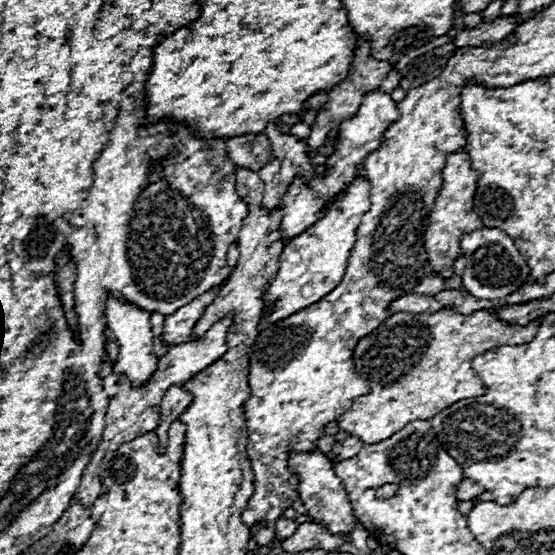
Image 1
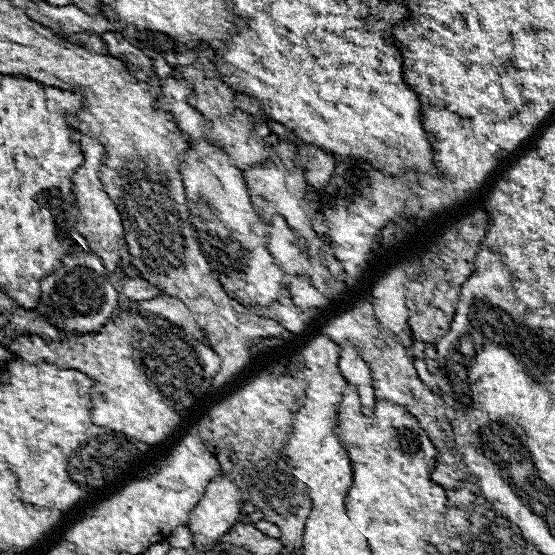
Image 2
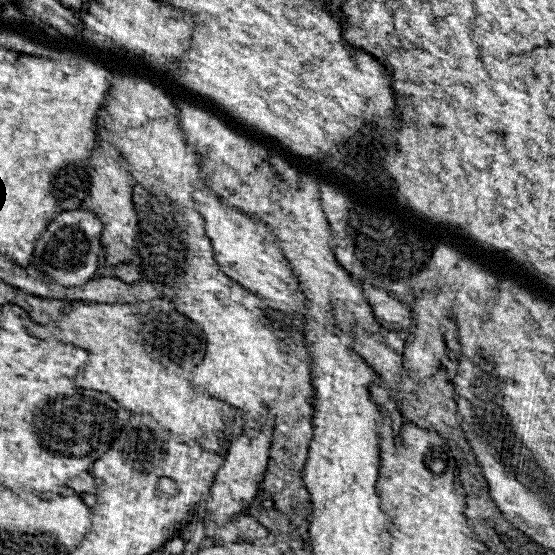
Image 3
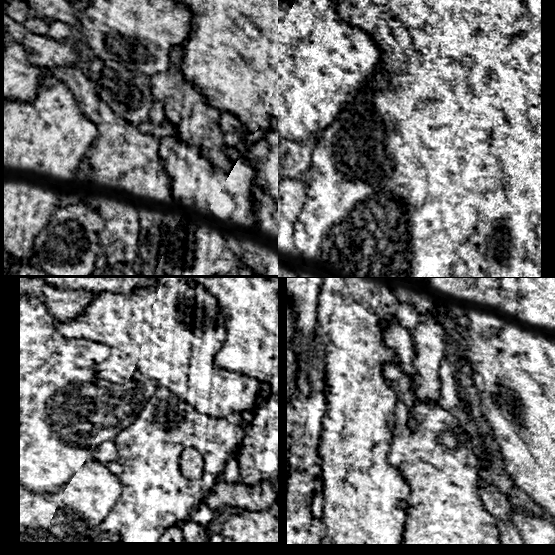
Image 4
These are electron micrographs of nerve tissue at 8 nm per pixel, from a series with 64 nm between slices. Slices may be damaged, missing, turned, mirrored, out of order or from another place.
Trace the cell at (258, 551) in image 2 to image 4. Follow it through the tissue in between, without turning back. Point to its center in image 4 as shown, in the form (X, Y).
(257, 498)

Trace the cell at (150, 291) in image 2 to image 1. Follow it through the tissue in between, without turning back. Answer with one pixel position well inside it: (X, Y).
(433, 284)

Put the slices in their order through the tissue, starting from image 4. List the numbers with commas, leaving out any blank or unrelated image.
4, 3, 1, 2

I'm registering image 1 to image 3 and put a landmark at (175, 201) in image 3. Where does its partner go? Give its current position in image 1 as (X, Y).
(384, 213)

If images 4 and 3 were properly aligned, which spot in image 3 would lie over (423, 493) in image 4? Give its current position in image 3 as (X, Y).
(410, 517)

